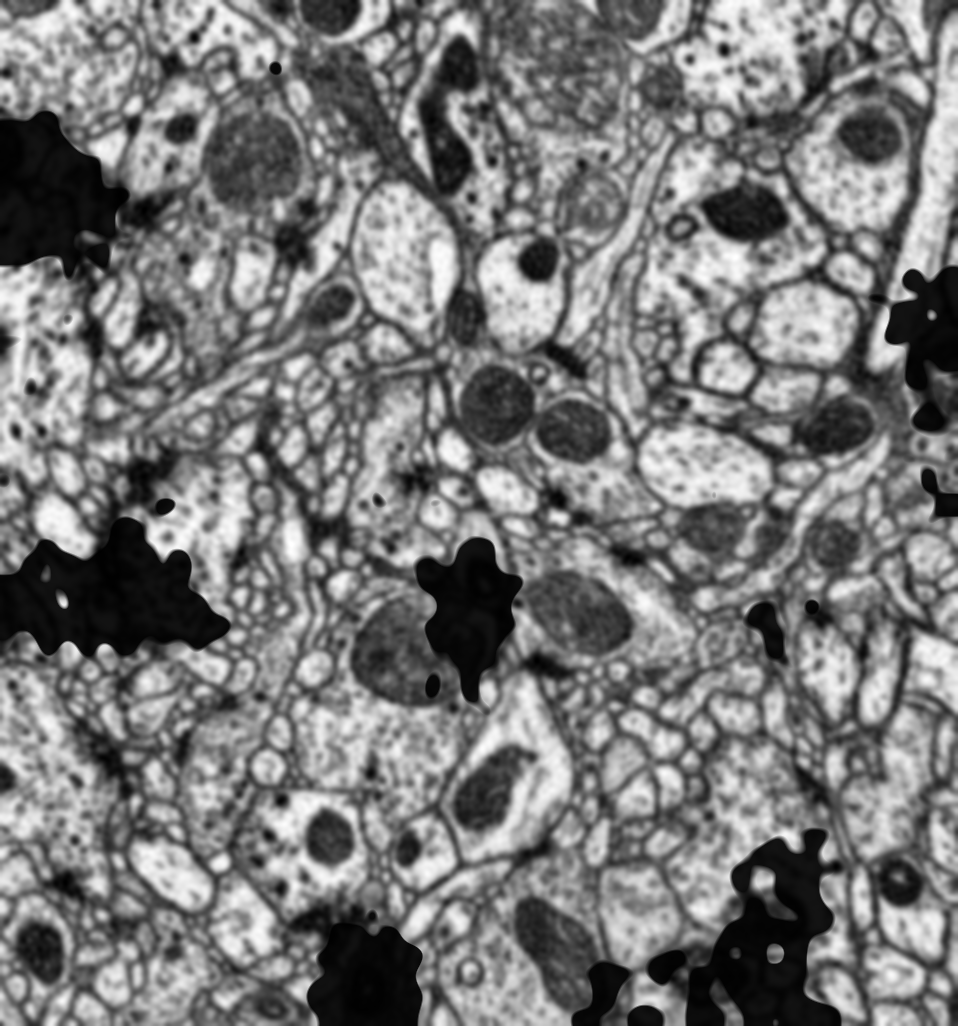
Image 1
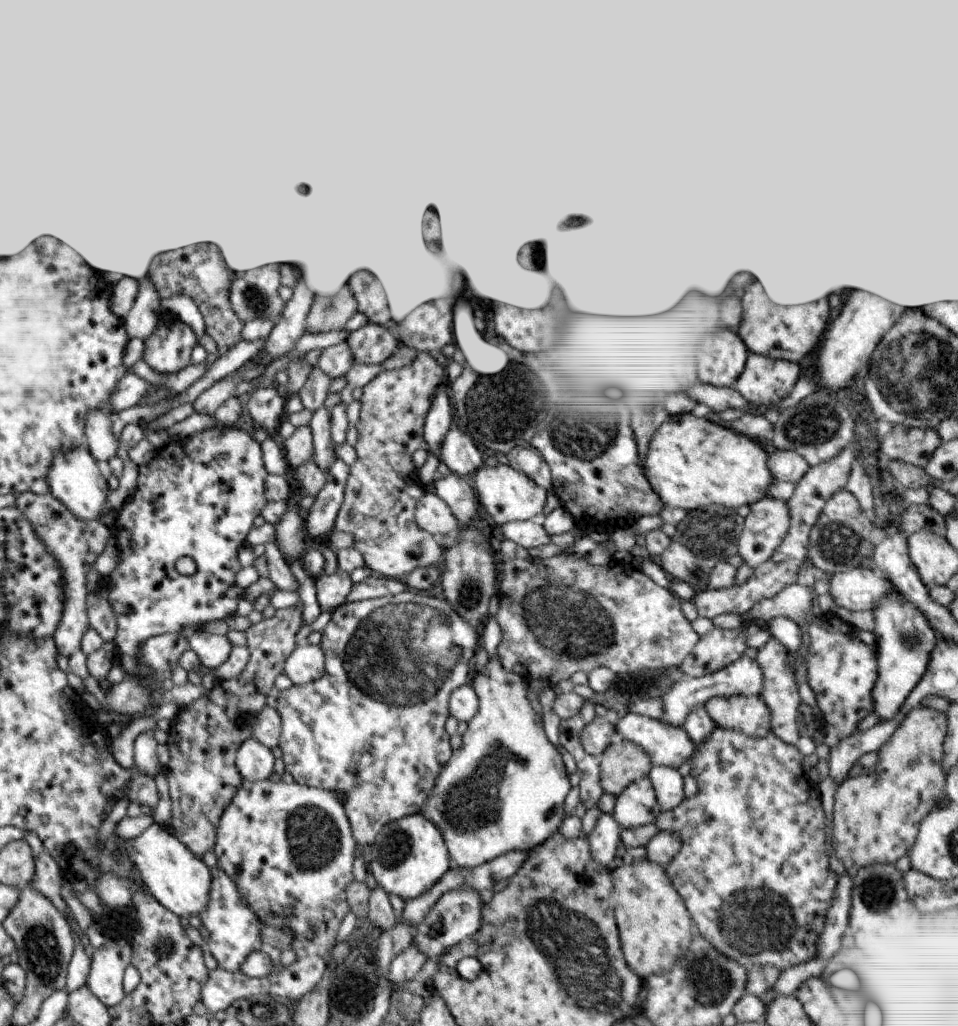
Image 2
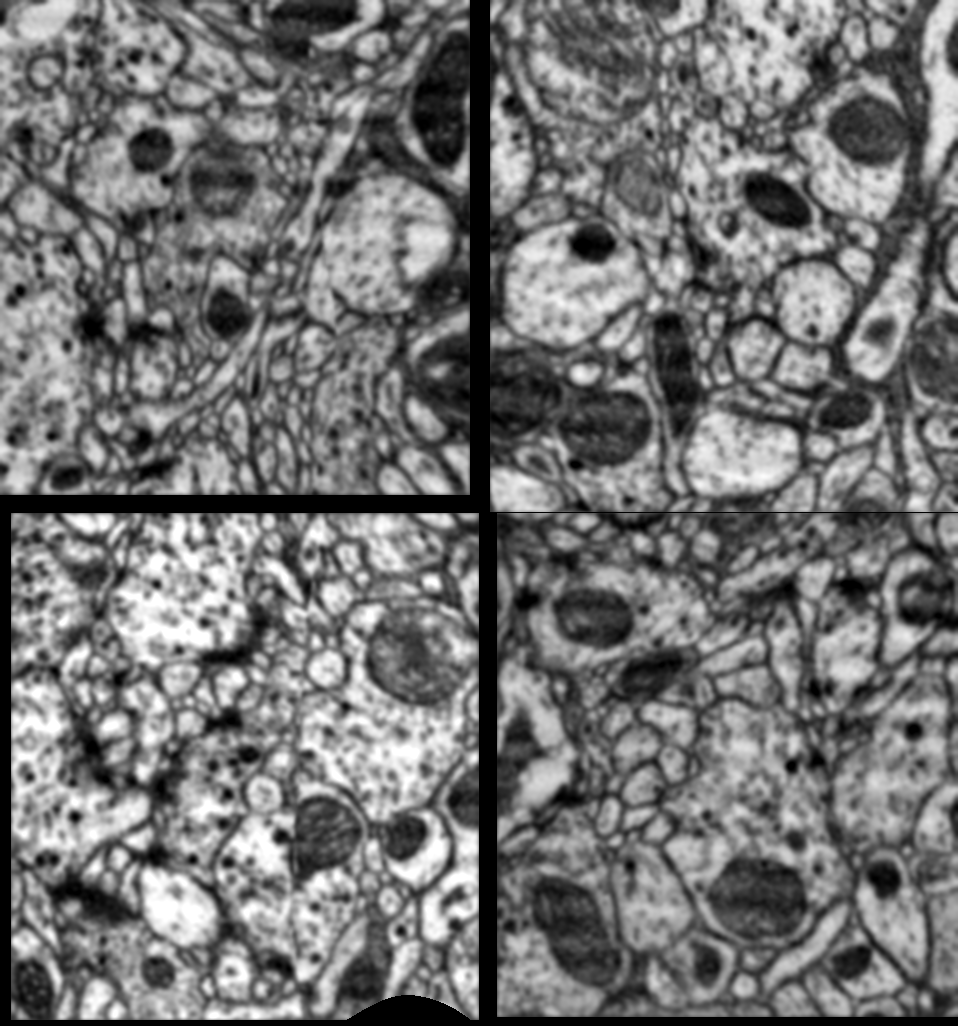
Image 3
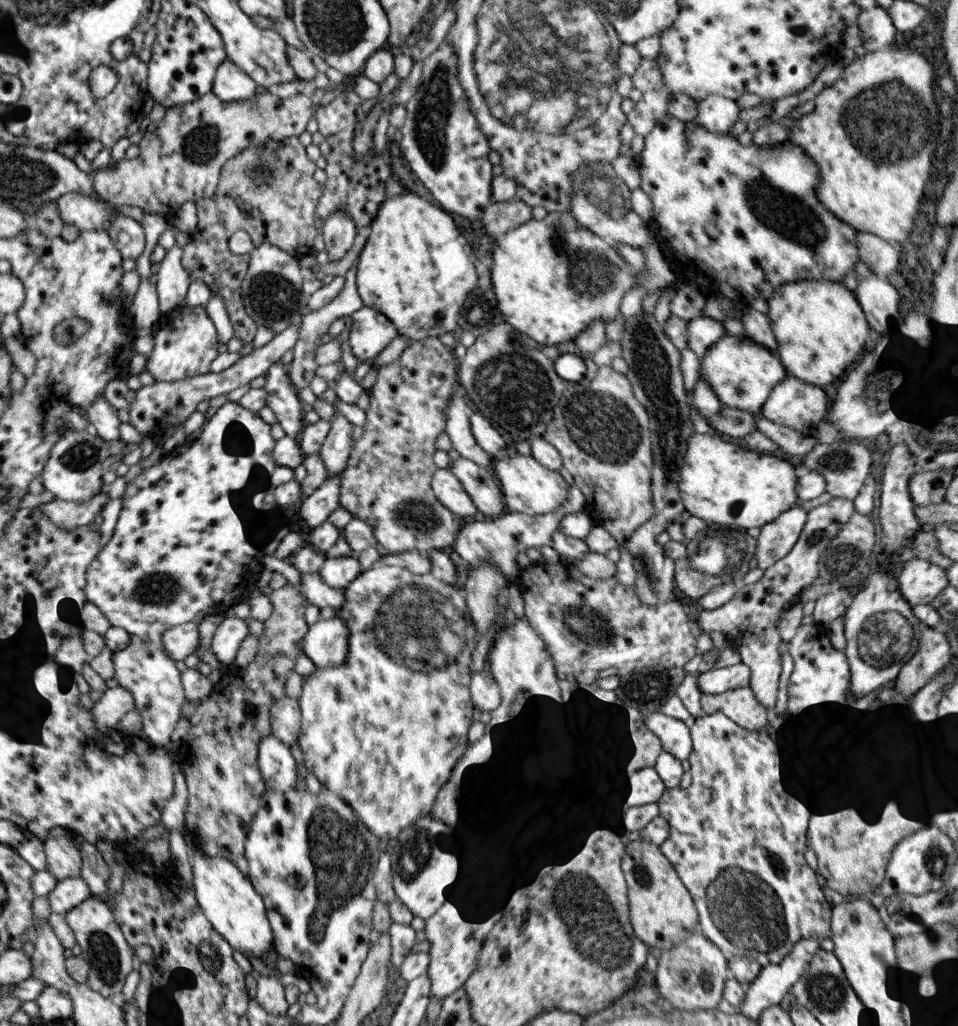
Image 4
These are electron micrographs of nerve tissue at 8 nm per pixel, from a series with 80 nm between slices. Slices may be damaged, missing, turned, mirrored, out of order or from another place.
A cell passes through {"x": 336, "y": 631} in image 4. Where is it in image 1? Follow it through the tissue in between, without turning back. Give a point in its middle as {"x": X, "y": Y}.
{"x": 315, "y": 669}

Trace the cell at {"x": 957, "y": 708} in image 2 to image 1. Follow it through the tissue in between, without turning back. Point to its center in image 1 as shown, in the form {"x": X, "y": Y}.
{"x": 948, "y": 734}

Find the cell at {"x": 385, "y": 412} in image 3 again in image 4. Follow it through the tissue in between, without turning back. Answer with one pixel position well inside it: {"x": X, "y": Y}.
{"x": 458, "y": 429}

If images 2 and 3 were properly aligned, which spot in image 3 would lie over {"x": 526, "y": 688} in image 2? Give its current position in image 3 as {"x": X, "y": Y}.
{"x": 549, "y": 684}

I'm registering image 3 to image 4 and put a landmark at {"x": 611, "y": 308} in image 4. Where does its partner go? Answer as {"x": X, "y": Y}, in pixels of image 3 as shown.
{"x": 642, "y": 309}

